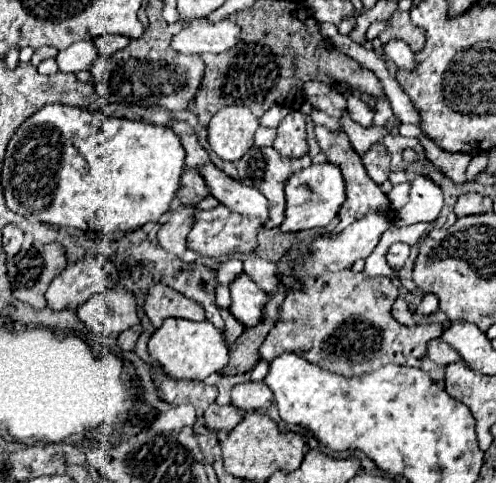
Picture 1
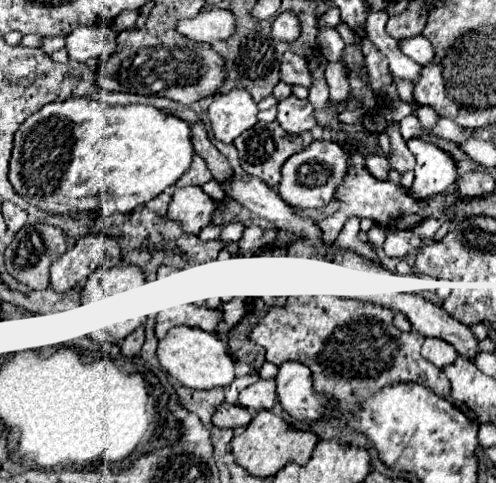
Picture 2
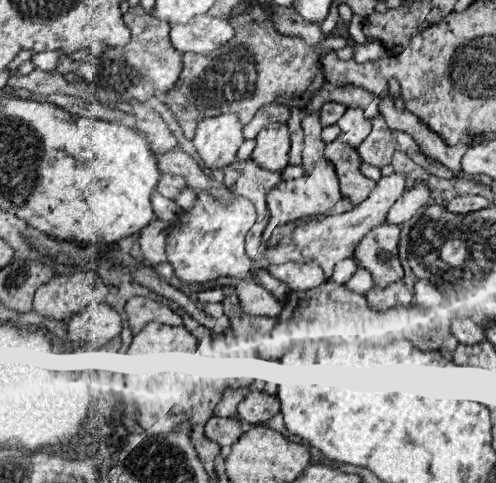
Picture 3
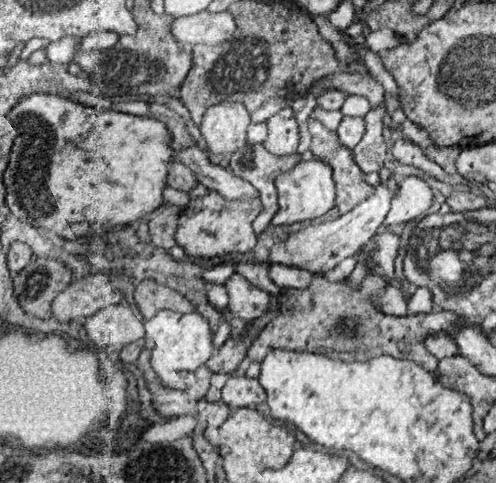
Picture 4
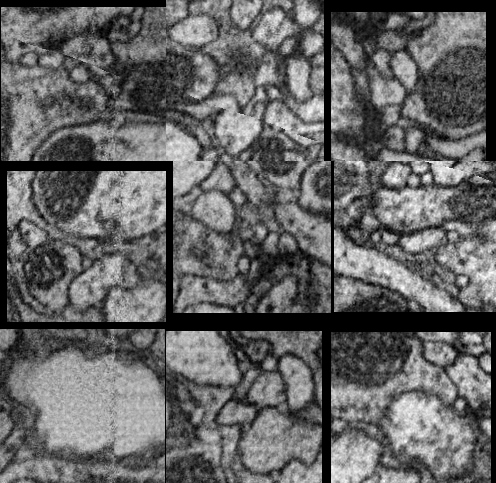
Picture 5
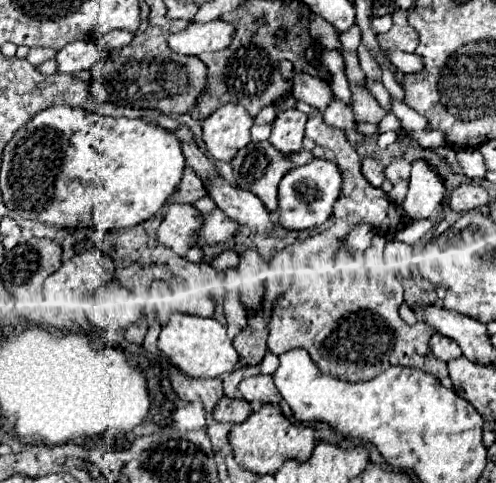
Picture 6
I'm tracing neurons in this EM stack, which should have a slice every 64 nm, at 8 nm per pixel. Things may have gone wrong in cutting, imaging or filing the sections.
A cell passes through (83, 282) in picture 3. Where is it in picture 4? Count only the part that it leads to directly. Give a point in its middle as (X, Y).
(84, 296)

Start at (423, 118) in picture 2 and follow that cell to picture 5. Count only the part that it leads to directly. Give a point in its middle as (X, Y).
(414, 137)

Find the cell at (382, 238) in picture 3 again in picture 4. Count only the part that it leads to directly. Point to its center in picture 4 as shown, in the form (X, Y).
(385, 248)

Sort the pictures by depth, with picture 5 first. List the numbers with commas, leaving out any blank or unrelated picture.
5, 2, 6, 1, 4, 3

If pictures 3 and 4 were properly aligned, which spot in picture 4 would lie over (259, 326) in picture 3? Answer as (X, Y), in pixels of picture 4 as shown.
(252, 328)

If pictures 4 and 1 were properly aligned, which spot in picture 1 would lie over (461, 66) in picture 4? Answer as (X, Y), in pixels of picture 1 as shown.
(467, 75)

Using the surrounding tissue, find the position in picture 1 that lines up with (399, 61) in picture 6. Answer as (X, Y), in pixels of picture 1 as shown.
(404, 60)

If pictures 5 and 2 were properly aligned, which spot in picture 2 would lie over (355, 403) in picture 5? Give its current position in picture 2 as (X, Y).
(351, 401)

